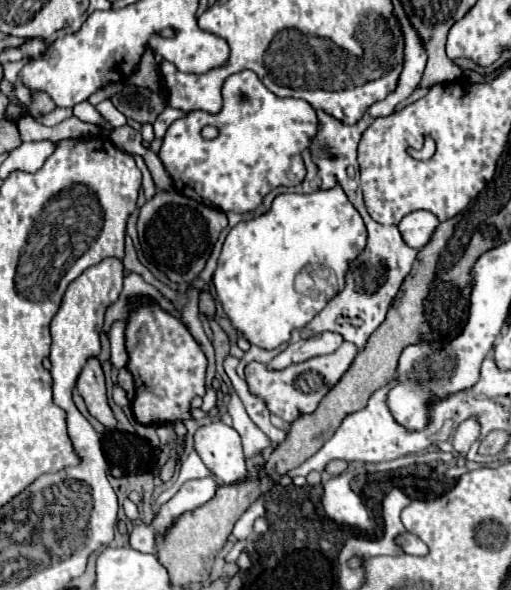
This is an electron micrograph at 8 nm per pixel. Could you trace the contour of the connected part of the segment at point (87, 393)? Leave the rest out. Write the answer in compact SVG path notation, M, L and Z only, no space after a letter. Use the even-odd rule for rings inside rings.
M87 359L83 371L79 373L79 379L75 383L75 389L85 399L87 409L93 417L97 417L107 429L115 427L115 417L107 405L105 395L105 375L99 365L99 359Z

